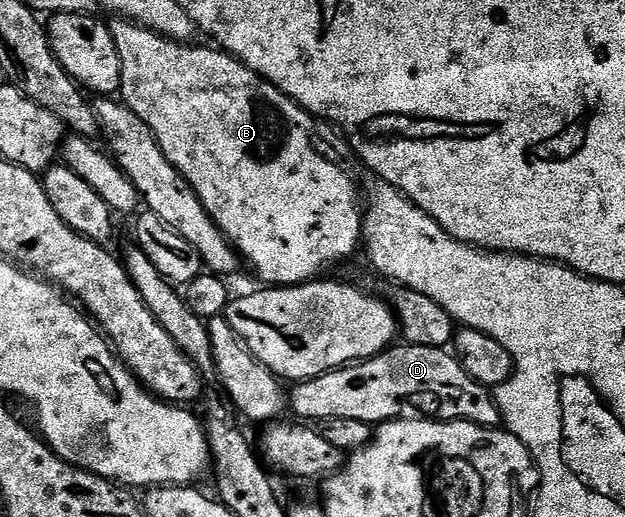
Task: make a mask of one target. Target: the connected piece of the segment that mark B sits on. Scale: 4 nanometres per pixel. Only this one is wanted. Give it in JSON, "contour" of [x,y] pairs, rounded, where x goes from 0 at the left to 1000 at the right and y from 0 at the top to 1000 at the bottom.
{"contour":[[[206,37],[184,39],[184,48],[174,50],[176,66],[182,72],[186,99],[192,106],[192,130],[195,132],[195,170],[192,188],[198,201],[216,219],[226,234],[240,248],[242,261],[250,277],[262,292],[262,300],[285,325],[285,337],[310,364],[310,373],[323,387],[323,398],[330,402],[357,458],[374,476],[384,491],[386,503],[394,505],[413,526],[413,536],[432,555],[456,555],[461,551],[482,551],[504,542],[520,524],[526,513],[539,505],[554,505],[566,487],[574,487],[581,472],[579,431],[582,426],[581,391],[573,391],[573,366],[566,350],[541,319],[520,311],[506,290],[496,282],[496,250],[499,228],[488,211],[477,205],[475,195],[459,191],[434,157],[421,157],[418,149],[397,132],[387,118],[370,110],[366,103],[349,91],[328,95],[312,83],[293,83],[274,79],[261,72],[258,64],[245,56],[232,56],[229,48],[218,48]]]}

